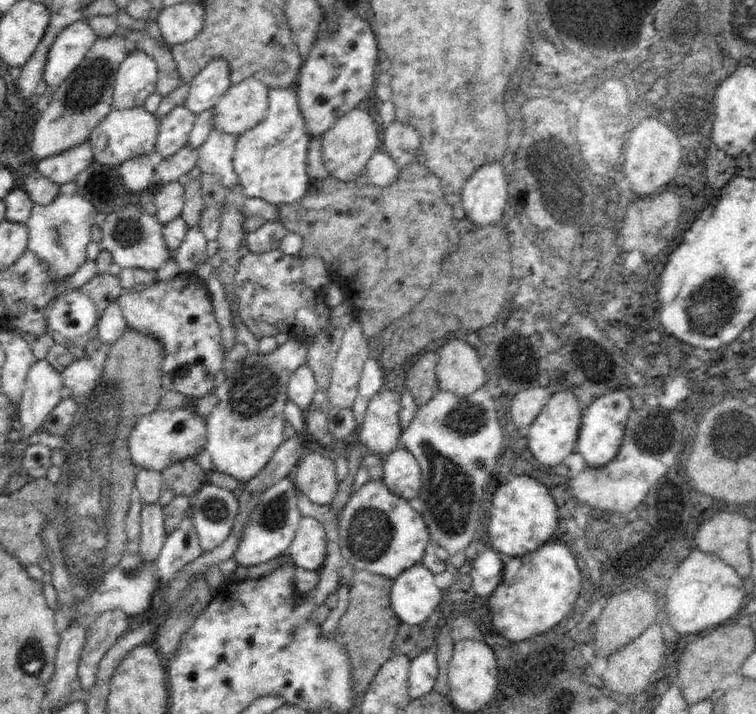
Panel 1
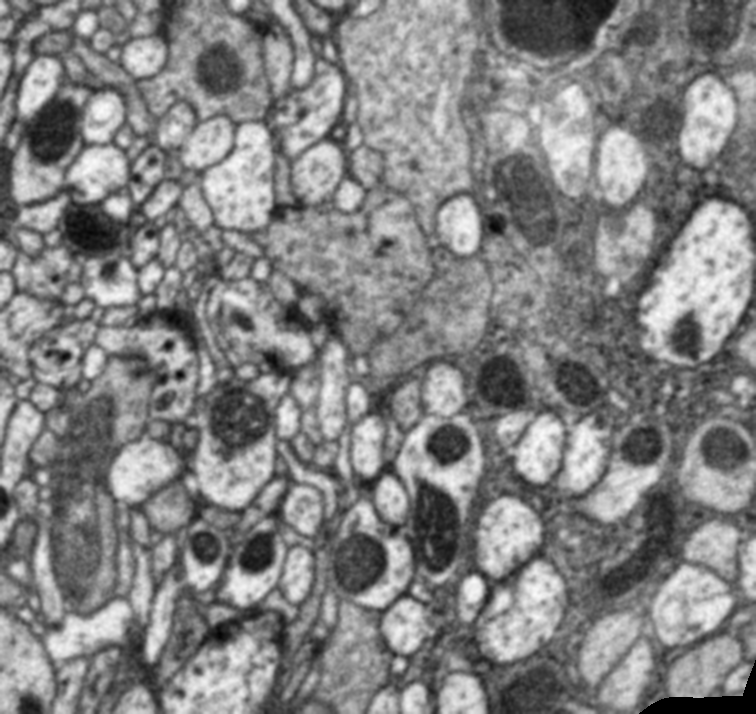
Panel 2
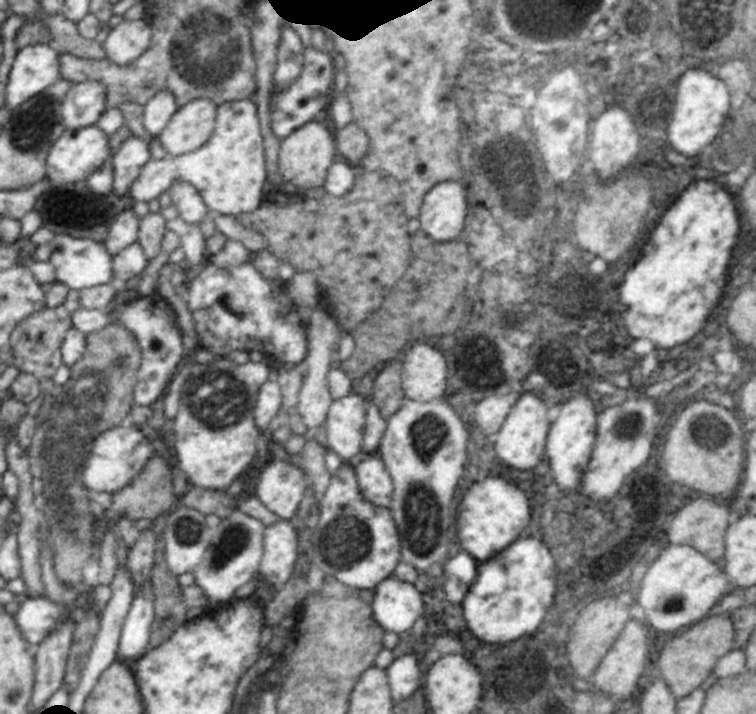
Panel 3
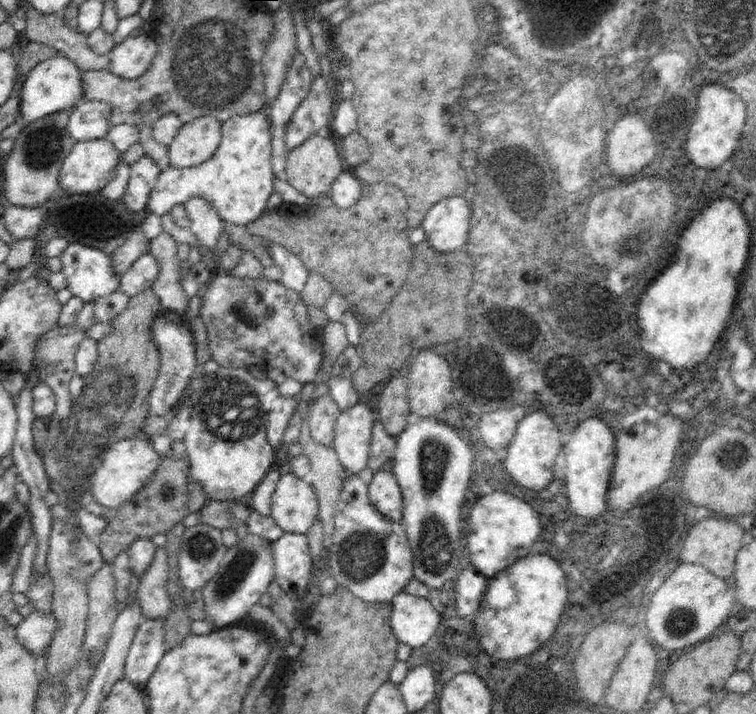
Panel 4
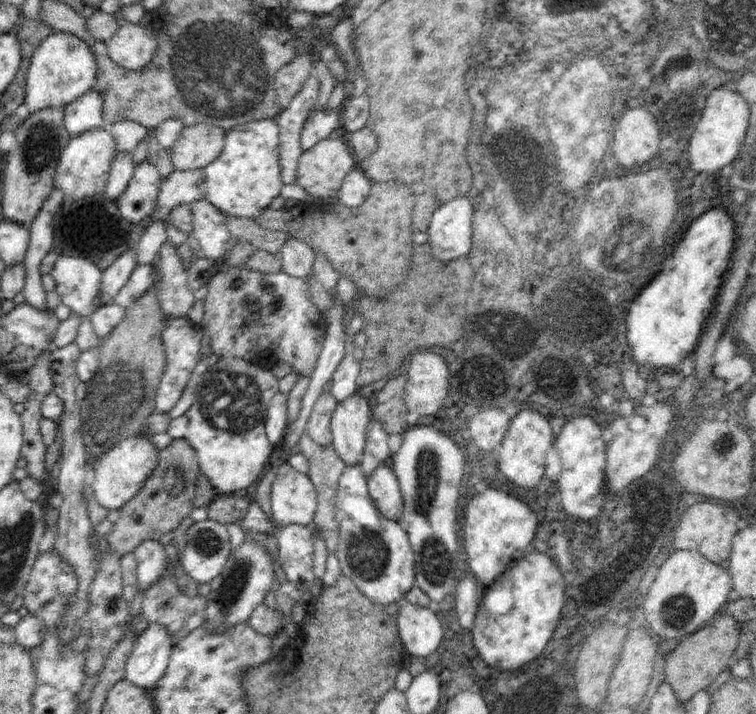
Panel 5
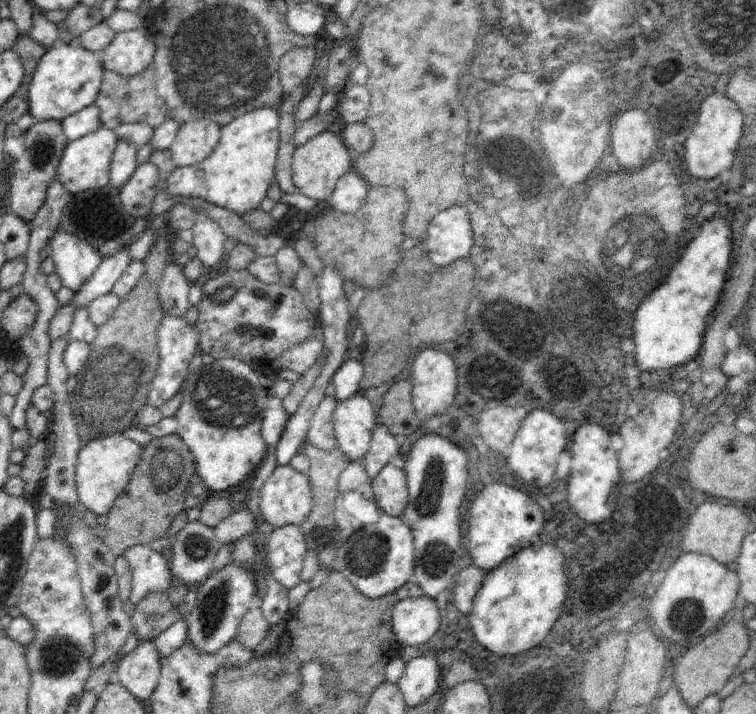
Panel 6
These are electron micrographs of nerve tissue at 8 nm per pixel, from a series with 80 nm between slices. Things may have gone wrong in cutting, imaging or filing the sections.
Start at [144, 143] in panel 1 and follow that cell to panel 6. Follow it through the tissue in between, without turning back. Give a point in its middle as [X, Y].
[86, 164]

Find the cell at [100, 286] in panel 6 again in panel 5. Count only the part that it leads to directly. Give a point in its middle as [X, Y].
[116, 278]

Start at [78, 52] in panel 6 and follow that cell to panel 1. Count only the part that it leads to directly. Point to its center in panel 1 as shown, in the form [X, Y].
[68, 51]

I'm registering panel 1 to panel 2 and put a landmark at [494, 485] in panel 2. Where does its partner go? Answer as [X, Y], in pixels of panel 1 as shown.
[508, 464]

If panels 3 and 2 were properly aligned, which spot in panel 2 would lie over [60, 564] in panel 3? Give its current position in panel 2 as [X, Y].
[78, 579]

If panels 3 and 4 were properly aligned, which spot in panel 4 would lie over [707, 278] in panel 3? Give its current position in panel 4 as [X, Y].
[726, 294]

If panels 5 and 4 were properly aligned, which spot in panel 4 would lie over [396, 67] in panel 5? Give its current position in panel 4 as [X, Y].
[386, 73]

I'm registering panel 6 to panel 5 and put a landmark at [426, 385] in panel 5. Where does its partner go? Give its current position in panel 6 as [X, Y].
[434, 387]

